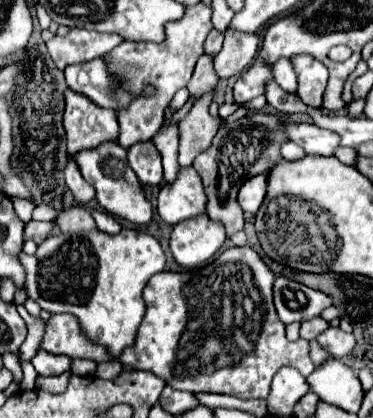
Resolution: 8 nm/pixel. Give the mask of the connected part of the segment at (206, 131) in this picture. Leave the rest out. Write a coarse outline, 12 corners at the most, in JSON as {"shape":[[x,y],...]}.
{"shape":[[216,91],[196,101],[180,125],[178,163],[190,167],[210,147],[220,117],[208,105]]}

